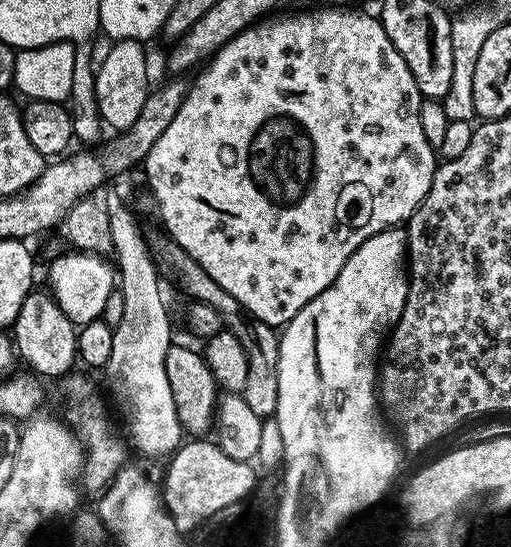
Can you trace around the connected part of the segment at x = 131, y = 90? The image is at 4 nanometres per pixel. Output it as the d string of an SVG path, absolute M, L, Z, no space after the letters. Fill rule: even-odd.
M118 40L109 44L109 53L100 57L95 68L95 98L97 99L97 112L106 125L109 124L117 134L124 134L128 128L143 114L143 102L147 102L151 91L149 84L149 60L145 57L146 45L139 40Z

